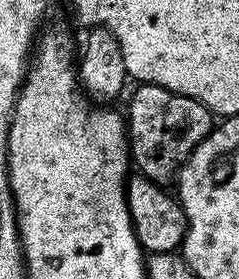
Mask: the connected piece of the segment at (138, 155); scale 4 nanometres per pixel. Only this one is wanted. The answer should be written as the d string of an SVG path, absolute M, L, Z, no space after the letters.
M138 83L135 88L134 92L132 92L133 90L129 92L129 95L131 94L130 104L127 105L126 111L124 110L130 158L133 166L144 177L148 177L154 183L169 184L169 179L171 182L181 171L190 154L196 149L196 145L200 145L200 141L204 141L204 137L208 137L214 130L215 116L207 107L200 105L200 101L196 101L192 97L184 97L180 93L172 93L160 85Z

